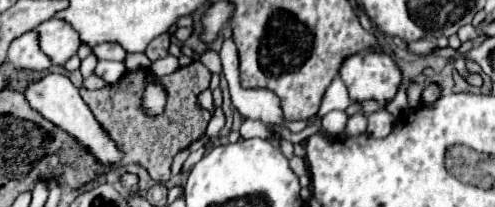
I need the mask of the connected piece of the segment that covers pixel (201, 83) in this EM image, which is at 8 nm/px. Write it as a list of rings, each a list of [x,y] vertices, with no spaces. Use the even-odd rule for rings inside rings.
[[[193,61],[191,65],[179,67],[175,73],[161,77],[161,83],[165,87],[171,87],[171,99],[167,101],[165,113],[159,117],[153,117],[153,121],[151,117],[144,114],[141,105],[147,75],[149,75],[147,69],[145,71],[139,69],[135,73],[125,73],[117,83],[103,89],[96,91],[82,87],[79,92],[85,103],[91,107],[92,113],[95,113],[95,117],[99,119],[103,129],[111,135],[111,139],[119,143],[119,149],[123,149],[125,153],[123,165],[139,163],[149,171],[149,175],[157,183],[163,183],[169,179],[169,173],[171,173],[169,169],[171,169],[171,161],[175,153],[181,149],[187,149],[193,141],[197,141],[205,133],[211,113],[199,107],[197,97],[201,91],[209,89],[211,73],[203,63]]]

